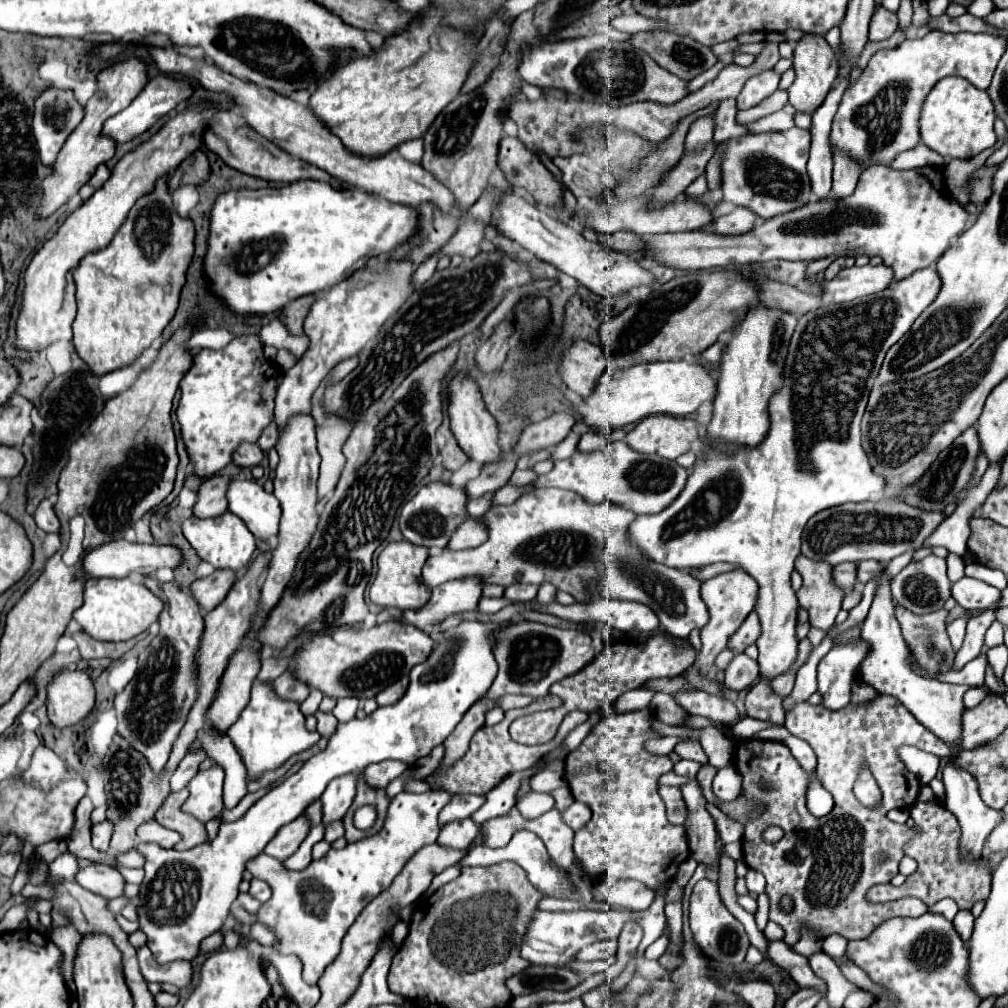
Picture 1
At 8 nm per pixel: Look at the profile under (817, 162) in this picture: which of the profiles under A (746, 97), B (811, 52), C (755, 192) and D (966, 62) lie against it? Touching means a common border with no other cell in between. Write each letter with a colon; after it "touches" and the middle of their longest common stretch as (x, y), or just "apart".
A: apart
B: touches (823, 99)
C: touches (806, 163)
D: touches (833, 118)

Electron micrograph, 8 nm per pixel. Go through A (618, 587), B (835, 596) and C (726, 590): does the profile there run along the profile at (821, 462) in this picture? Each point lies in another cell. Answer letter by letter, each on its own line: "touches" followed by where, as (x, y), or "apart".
A: touches (645, 553)
B: touches (794, 560)
C: touches (755, 582)

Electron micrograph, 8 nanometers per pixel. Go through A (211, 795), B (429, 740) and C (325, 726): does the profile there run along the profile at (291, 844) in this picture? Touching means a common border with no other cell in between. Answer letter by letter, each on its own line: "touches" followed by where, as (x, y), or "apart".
A: apart
B: touches (279, 829)
C: apart

